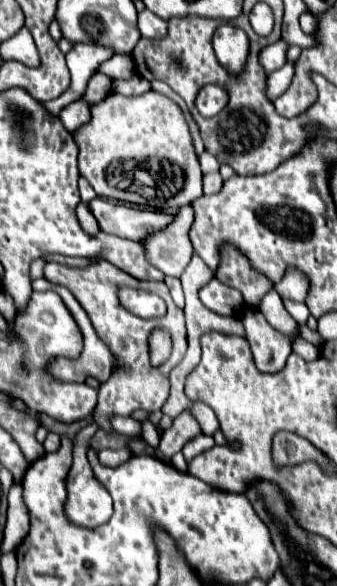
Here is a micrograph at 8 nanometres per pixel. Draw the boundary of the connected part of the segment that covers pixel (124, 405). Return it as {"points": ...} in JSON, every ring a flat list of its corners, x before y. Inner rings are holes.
{"points":[[100,261,96,265,90,265,90,267,66,267,66,265,60,265,60,263,48,263,44,267,44,277,54,283,54,285,62,285,66,289,70,289,70,293,78,299,78,303,84,307,84,311,88,313,92,325,94,325,94,331,96,335,108,345,110,353,114,355,116,359,116,367,112,369,112,375,110,375,110,385,108,381,104,385,100,385,100,401,94,409,94,421,100,425,100,429,104,429,106,433,116,433,112,429,112,423,110,423,110,417,112,415,132,415,136,409,146,409,146,411,158,411,162,409,162,405,166,403,168,399,168,373,172,367,178,365,178,361,184,357,186,353,186,323,184,323,184,309,180,309,172,297,170,297,170,291,166,287,164,281,140,281,136,277,130,277,126,273,124,281,120,279,120,269,114,267,112,263,108,261],[120,287,134,287,134,289,144,289,144,291,150,291,150,293,156,293,160,295,166,305,168,305,168,313,164,317,156,317,150,319,144,319,138,317,138,315,132,315,128,309,122,307,120,299,118,299,118,289],[156,327,164,327,172,333,172,355,170,359,160,365,160,367,152,367,150,365,149,346,148,339,152,329]]}

